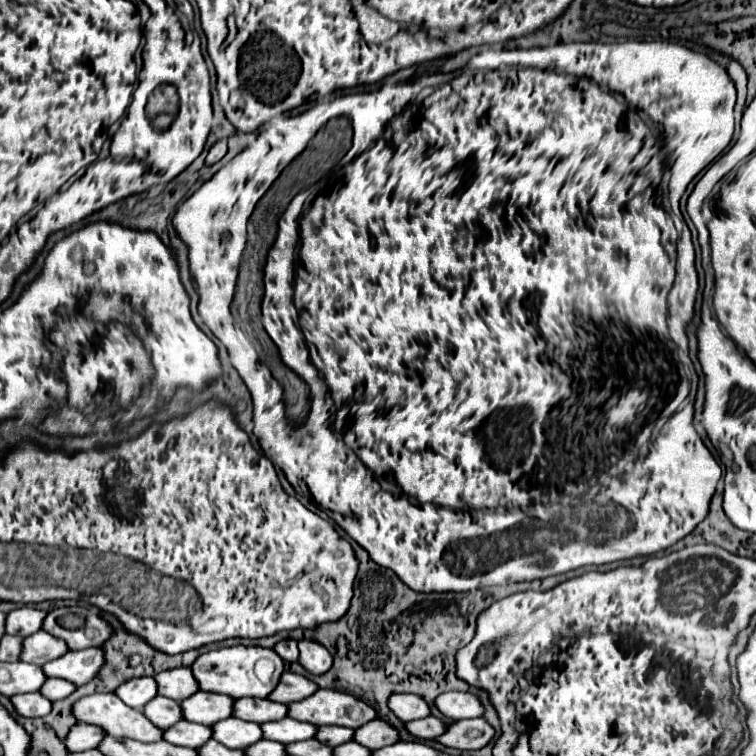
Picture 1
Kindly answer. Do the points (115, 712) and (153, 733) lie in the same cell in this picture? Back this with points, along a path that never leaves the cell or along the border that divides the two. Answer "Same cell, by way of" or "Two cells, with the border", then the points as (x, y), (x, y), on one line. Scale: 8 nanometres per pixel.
Same cell, by way of (134, 727)

